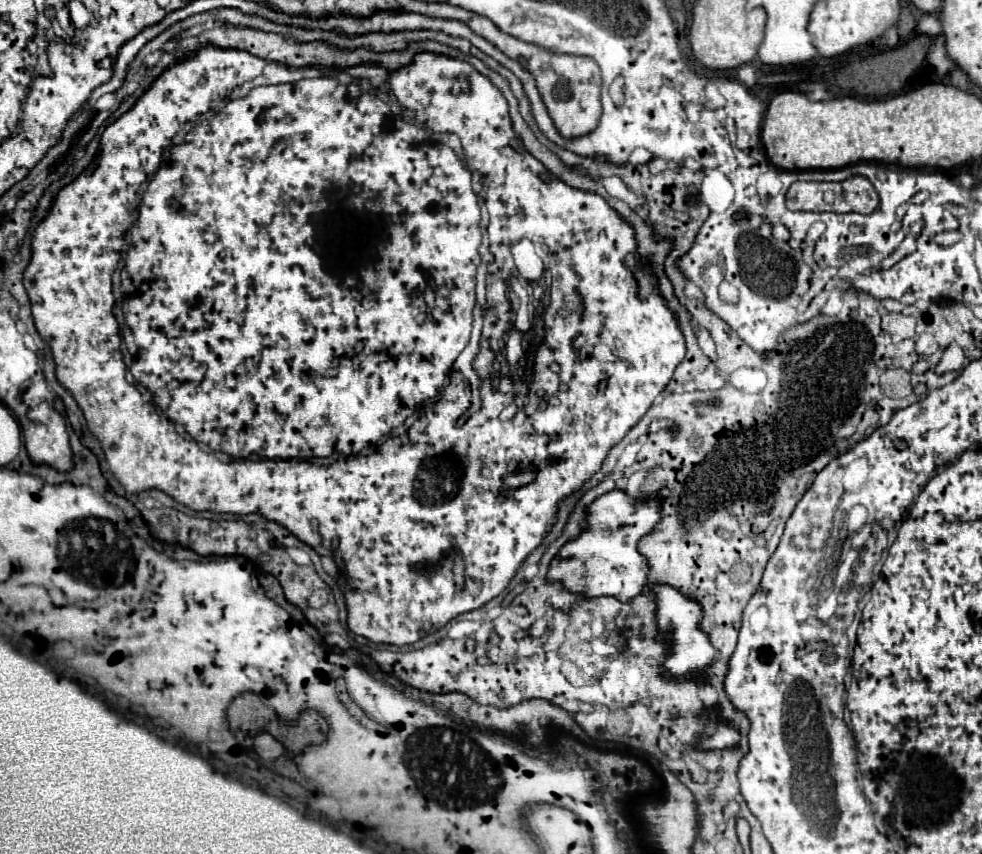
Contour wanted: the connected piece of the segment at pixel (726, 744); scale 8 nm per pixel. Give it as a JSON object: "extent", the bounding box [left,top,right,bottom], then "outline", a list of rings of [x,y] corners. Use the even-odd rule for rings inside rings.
{"extent":[698,724,740,750],"outline":[[[718,724],[716,732],[714,732],[712,736],[698,740],[698,746],[700,746],[702,750],[734,748],[734,746],[738,746],[738,740],[740,740],[740,738],[738,738],[738,732],[736,732],[732,726],[728,726],[728,724]]]}

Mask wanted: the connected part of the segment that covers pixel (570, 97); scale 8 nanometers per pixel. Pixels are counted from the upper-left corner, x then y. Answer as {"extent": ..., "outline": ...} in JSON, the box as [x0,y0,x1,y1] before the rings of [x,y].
{"extent":[516,42,602,140],"outline":[[[524,42],[524,54],[516,54],[516,56],[526,62],[522,66],[534,76],[534,80],[538,84],[538,92],[540,92],[540,96],[548,108],[548,114],[562,138],[568,138],[568,140],[580,138],[584,134],[590,134],[598,126],[598,120],[602,116],[602,102],[600,102],[602,78],[600,78],[600,68],[592,58],[572,56],[572,54],[550,54],[548,50],[534,46],[534,44],[526,44],[526,42]]]}

